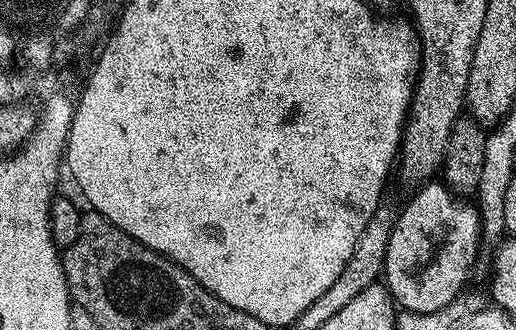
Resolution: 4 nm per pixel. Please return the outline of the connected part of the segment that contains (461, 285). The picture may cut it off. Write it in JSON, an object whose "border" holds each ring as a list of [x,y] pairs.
{"border":[[[439,181],[421,185],[408,204],[399,211],[393,230],[390,232],[388,254],[385,255],[383,277],[390,295],[399,309],[407,312],[431,312],[448,306],[467,287],[477,257],[478,242],[481,238],[481,222],[478,208],[469,201],[455,196]]]}

